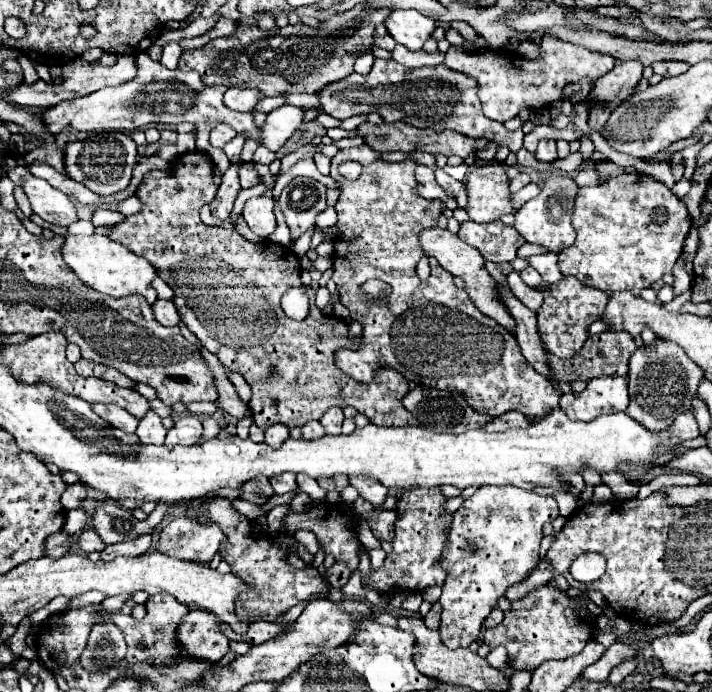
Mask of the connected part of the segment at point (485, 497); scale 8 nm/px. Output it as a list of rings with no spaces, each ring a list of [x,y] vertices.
[[[482,486],[462,506],[452,514],[452,526],[446,538],[446,546],[440,558],[440,566],[446,570],[446,580],[442,584],[442,618],[440,618],[440,636],[448,648],[466,648],[476,642],[482,630],[486,616],[496,608],[498,598],[506,590],[530,576],[530,572],[540,564],[540,540],[542,526],[560,516],[558,504],[552,496],[542,496],[536,492],[520,490],[514,486]]]

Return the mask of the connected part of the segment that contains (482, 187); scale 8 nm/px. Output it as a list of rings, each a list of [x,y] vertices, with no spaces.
[[[484,164],[472,170],[466,178],[468,206],[466,214],[474,222],[492,222],[514,212],[510,204],[508,176],[502,164]]]

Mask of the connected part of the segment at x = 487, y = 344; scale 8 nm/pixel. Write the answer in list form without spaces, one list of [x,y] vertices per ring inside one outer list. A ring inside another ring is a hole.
[[[362,144],[360,148],[352,148],[352,150],[340,150],[332,158],[330,176],[334,180],[338,180],[342,186],[340,198],[336,202],[338,236],[332,240],[334,242],[334,254],[332,254],[334,276],[332,276],[332,280],[336,282],[336,286],[340,290],[342,304],[350,310],[350,318],[360,322],[364,328],[362,342],[356,350],[338,350],[334,354],[336,366],[360,384],[370,384],[380,368],[394,368],[404,378],[408,378],[410,382],[416,382],[420,386],[462,394],[466,398],[468,406],[472,406],[480,414],[502,416],[510,410],[518,410],[518,412],[532,416],[536,420],[552,414],[554,410],[560,408],[562,392],[552,380],[538,374],[526,362],[514,334],[510,334],[504,326],[494,322],[494,318],[482,314],[472,304],[466,290],[454,286],[452,274],[446,272],[434,258],[430,258],[430,268],[432,268],[430,278],[428,280],[418,278],[416,266],[418,266],[420,258],[424,256],[424,250],[418,244],[418,232],[422,228],[436,226],[438,216],[444,210],[444,204],[440,200],[426,200],[416,194],[414,166],[416,166],[416,162],[410,158],[404,162],[398,162],[398,164],[378,160],[378,152],[374,152],[368,144]],[[346,160],[356,160],[362,164],[362,174],[354,182],[350,182],[338,174],[338,166]],[[372,278],[378,278],[378,280],[392,286],[390,298],[386,302],[380,302],[380,300],[376,304],[364,302],[364,292],[360,290],[360,286]]]

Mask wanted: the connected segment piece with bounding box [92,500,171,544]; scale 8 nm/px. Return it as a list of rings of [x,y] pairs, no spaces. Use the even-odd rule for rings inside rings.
[[[96,500],[94,516],[92,516],[92,528],[98,532],[104,544],[116,544],[124,540],[138,538],[140,534],[150,534],[160,524],[166,512],[170,510],[170,504],[160,502],[156,505],[152,518],[146,518],[144,522],[138,522],[130,510],[124,510],[122,506],[116,506],[110,500]]]

